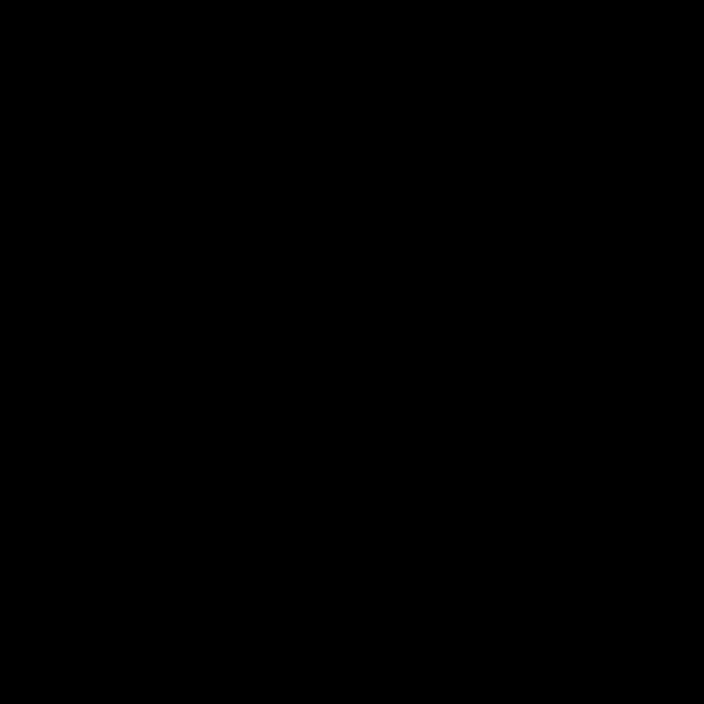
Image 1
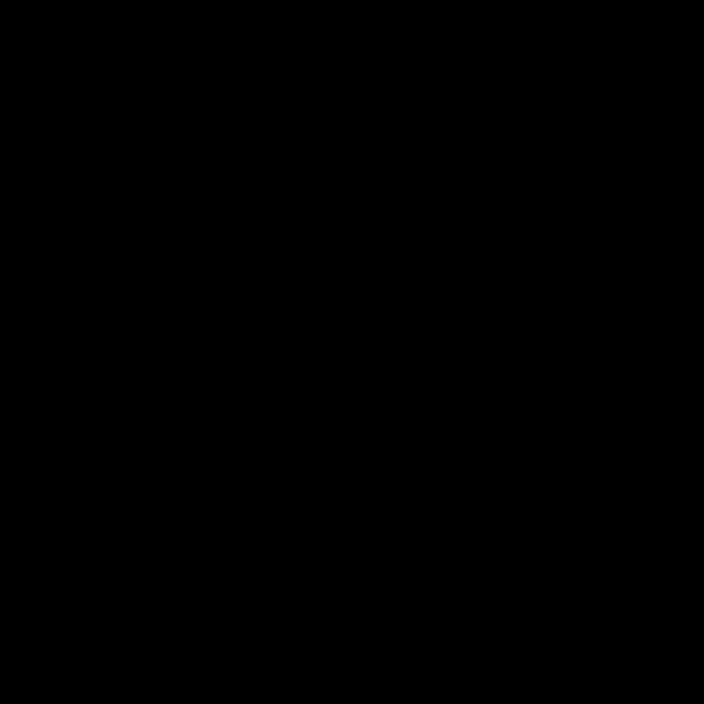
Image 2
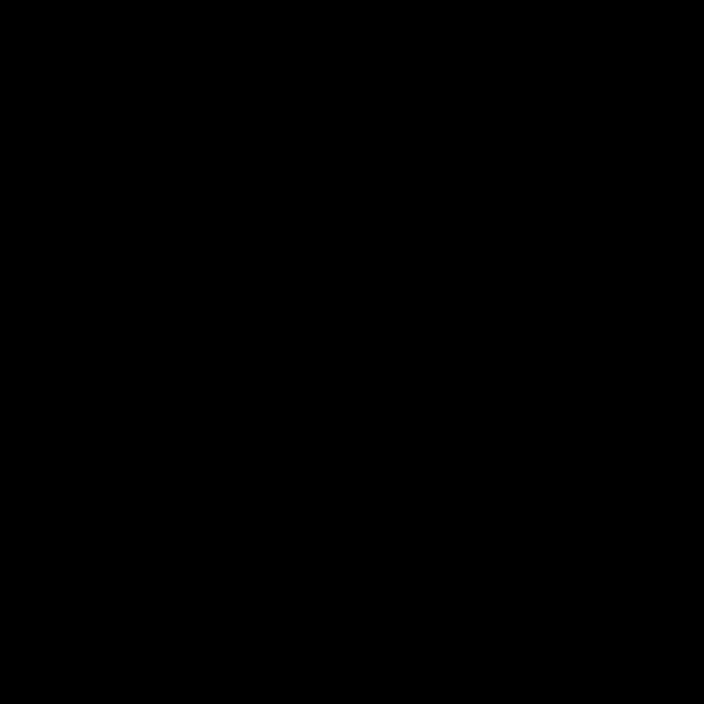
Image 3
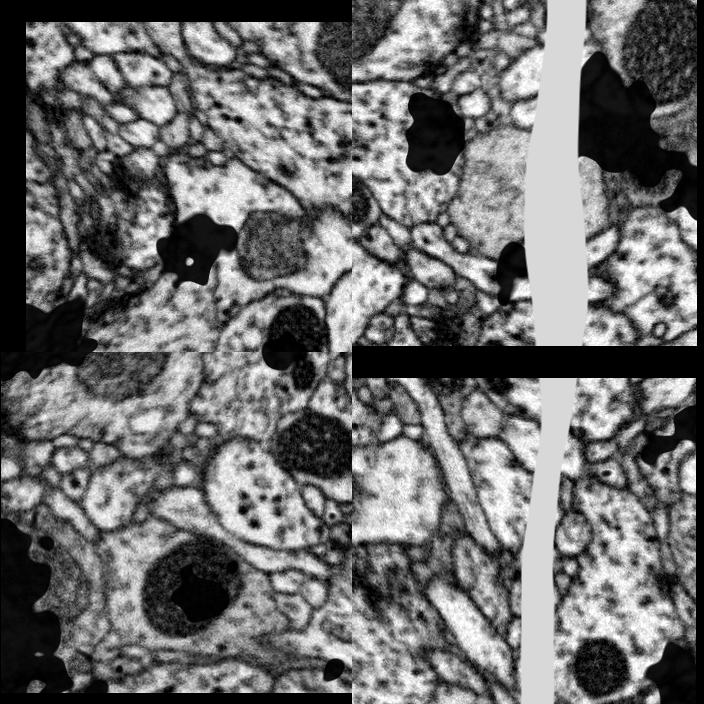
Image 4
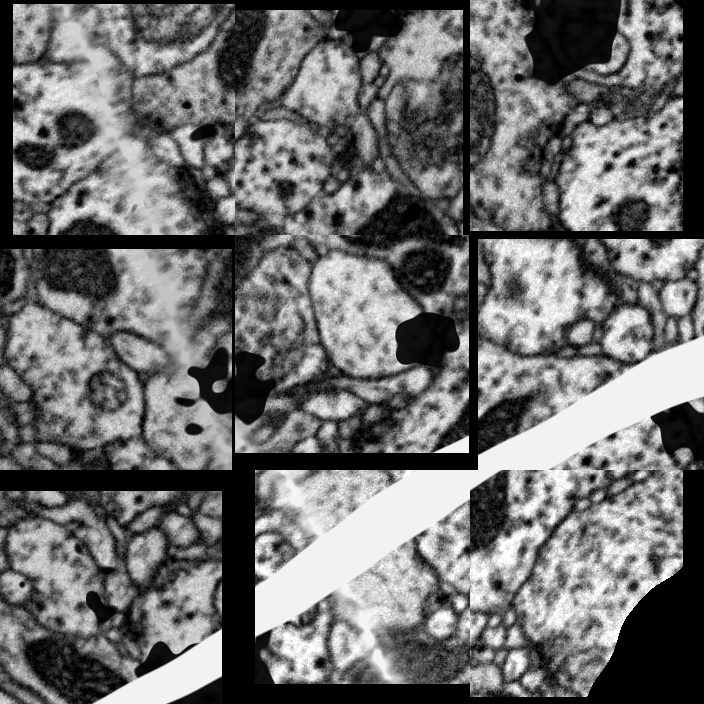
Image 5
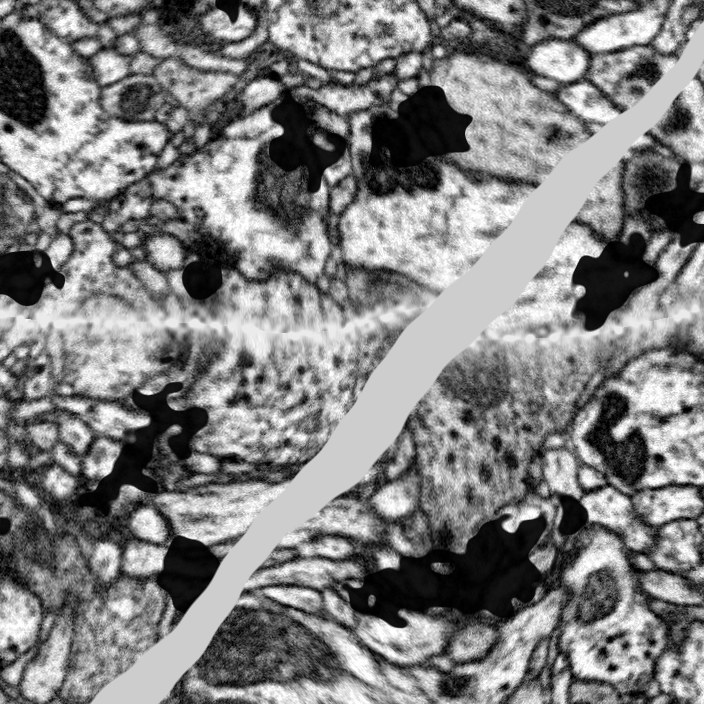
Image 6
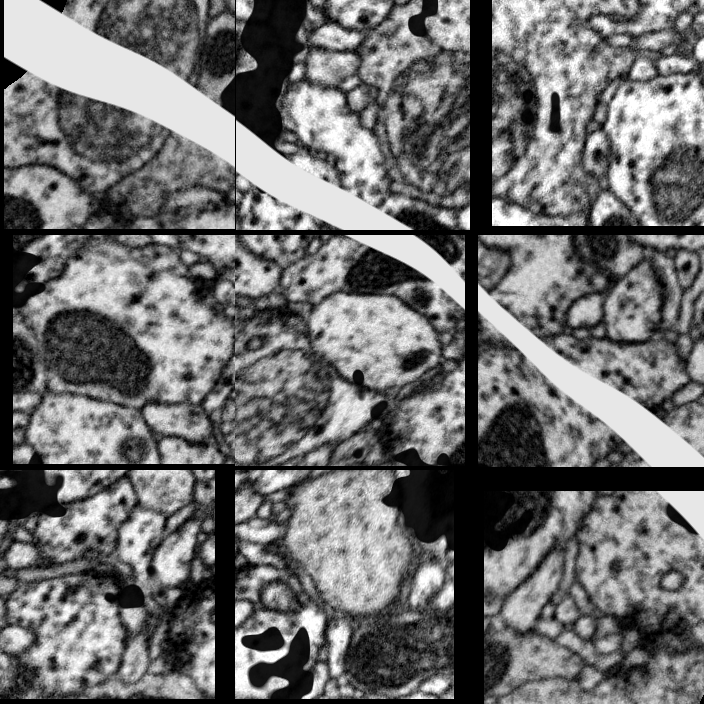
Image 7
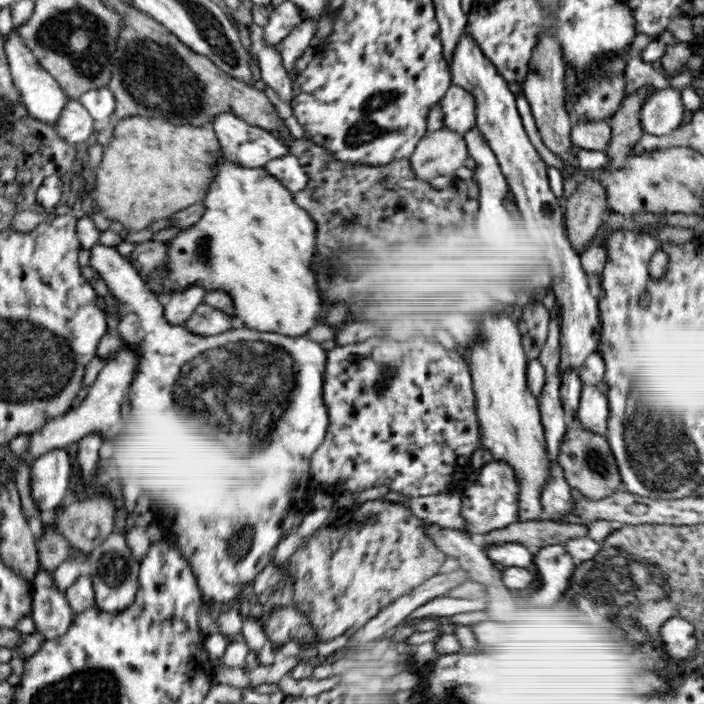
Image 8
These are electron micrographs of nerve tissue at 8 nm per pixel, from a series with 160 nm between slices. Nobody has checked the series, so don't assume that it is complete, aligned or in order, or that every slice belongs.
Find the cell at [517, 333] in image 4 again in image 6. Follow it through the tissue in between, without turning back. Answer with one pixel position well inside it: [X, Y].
[658, 427]

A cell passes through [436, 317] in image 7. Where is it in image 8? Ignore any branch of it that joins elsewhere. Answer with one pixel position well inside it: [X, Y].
[404, 418]

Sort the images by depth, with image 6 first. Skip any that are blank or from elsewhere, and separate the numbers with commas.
6, 8, 4, 5, 7

